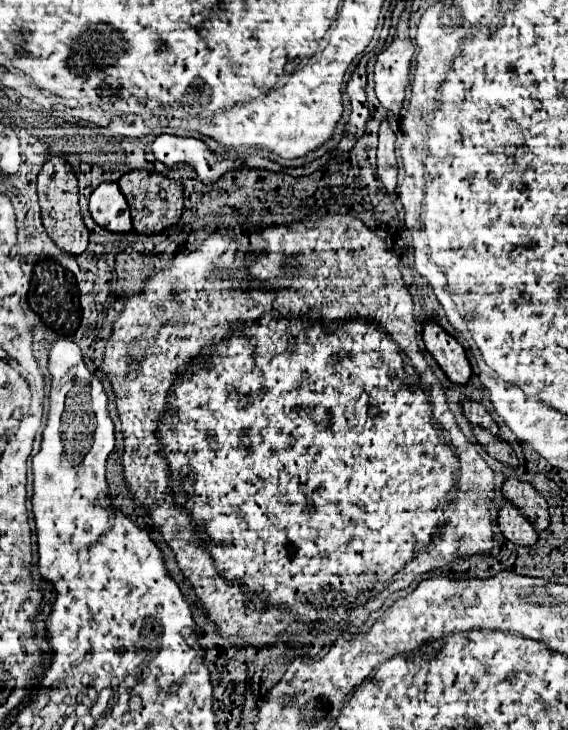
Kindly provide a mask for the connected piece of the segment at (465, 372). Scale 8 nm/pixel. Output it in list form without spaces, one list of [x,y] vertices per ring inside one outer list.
[[[428,320],[424,326],[424,342],[428,352],[440,364],[440,368],[444,370],[444,374],[452,384],[464,386],[470,382],[470,376],[472,376],[470,362],[466,358],[464,348],[454,336],[446,334],[436,322]]]

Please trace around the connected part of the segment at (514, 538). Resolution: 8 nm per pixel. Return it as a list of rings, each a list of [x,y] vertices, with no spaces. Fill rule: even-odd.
[[[508,502],[500,510],[498,526],[500,526],[504,538],[518,546],[534,546],[538,540],[538,532],[532,530],[532,524],[524,522],[524,518],[520,518],[520,512],[512,510],[512,506],[508,506]]]

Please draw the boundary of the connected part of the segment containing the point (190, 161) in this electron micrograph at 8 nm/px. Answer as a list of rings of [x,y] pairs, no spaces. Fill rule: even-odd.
[[[162,134],[152,142],[152,152],[158,162],[168,168],[178,164],[192,166],[204,184],[218,182],[226,172],[234,170],[234,160],[220,160],[202,140]]]

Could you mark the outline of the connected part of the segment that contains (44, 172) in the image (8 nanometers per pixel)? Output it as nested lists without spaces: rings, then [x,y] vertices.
[[[52,158],[46,162],[38,174],[38,202],[40,202],[40,214],[46,234],[52,238],[52,242],[66,254],[78,256],[88,246],[88,230],[82,222],[80,208],[78,208],[78,190],[76,190],[76,174],[66,164],[64,158]]]

